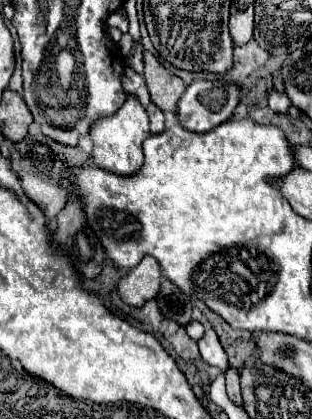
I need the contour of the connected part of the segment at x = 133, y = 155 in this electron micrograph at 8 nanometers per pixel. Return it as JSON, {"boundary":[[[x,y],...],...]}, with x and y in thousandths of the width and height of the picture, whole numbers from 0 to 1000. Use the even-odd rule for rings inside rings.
{"boundary":[[[407,229],[401,248],[362,272],[362,277],[324,277],[311,282],[292,305],[285,305],[285,325],[298,334],[298,391],[349,406],[349,411],[375,411],[375,415],[433,415],[452,391],[458,391],[458,358],[452,358],[452,339],[478,325],[478,282],[471,267],[458,258],[458,248],[446,243],[439,229]]]}

